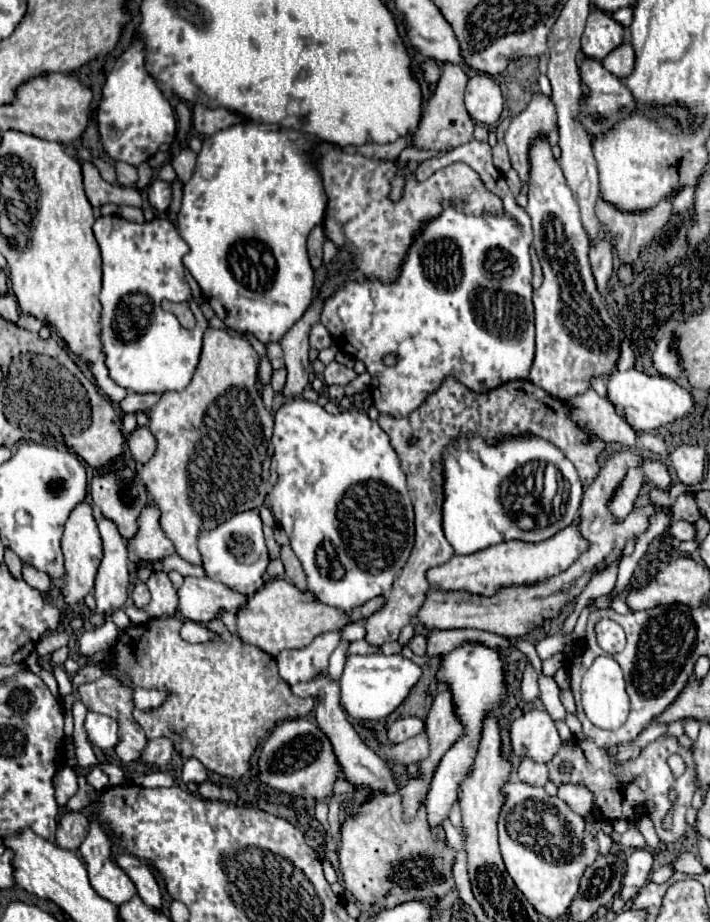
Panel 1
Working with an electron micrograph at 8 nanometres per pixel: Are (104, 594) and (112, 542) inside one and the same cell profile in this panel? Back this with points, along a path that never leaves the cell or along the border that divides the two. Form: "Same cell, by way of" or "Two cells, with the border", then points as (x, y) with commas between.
Same cell, by way of (102, 588), (121, 551)

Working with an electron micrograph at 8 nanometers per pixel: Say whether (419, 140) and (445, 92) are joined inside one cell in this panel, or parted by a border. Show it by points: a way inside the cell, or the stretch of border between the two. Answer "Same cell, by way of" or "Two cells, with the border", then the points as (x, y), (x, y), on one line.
Same cell, by way of (435, 117)

